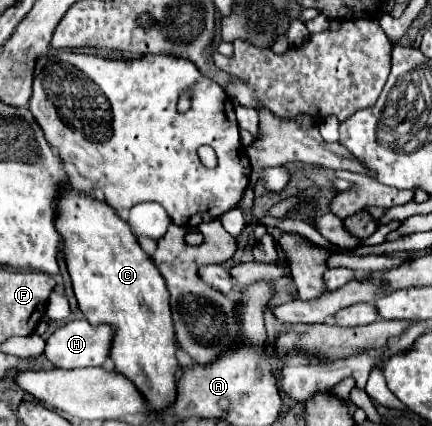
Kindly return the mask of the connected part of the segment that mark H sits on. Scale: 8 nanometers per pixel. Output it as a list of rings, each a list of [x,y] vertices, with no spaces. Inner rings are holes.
[[[72,320],[46,338],[44,356],[54,368],[102,366],[112,340],[110,326],[90,326],[88,320]]]

